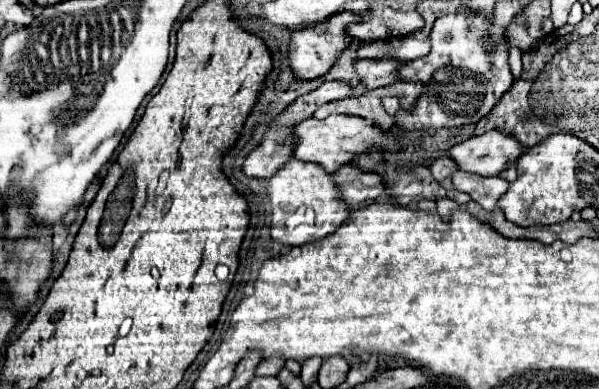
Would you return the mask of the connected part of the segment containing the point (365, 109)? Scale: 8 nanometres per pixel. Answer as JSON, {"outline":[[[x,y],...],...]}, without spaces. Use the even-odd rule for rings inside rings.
{"outline":[[[369,91],[369,93],[361,95],[361,97],[347,97],[343,101],[325,103],[323,107],[319,107],[315,111],[315,119],[325,119],[325,117],[329,117],[333,113],[357,115],[357,117],[363,117],[363,119],[371,119],[383,131],[389,131],[395,125],[395,119],[391,115],[387,115],[387,111],[383,109],[381,95],[383,93],[379,93],[379,91]]]}

